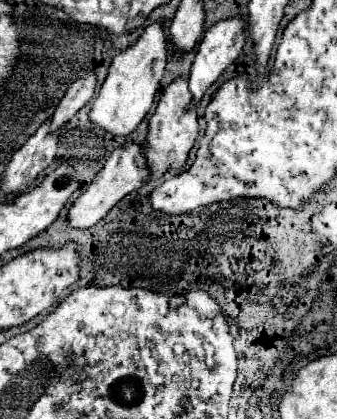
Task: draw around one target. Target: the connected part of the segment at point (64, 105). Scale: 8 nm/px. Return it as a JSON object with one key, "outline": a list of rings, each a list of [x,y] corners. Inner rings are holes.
{"outline":[[[86,73],[78,81],[74,81],[68,87],[66,95],[62,97],[62,101],[58,103],[58,107],[52,115],[50,131],[58,131],[60,127],[64,127],[92,99],[94,87],[96,87],[96,75],[94,73]]]}

